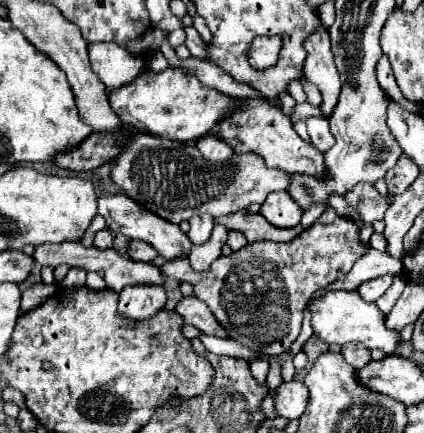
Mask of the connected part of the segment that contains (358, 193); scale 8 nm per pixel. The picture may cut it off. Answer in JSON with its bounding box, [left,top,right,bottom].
[346,184,388,224]

